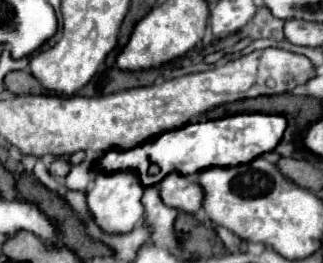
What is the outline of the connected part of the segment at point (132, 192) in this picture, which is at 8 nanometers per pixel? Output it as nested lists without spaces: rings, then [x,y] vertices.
[[[116,171],[116,173],[98,173],[86,197],[88,197],[88,207],[94,215],[94,221],[106,233],[130,233],[144,217],[144,207],[140,203],[142,193],[144,193],[144,187],[134,171]]]

